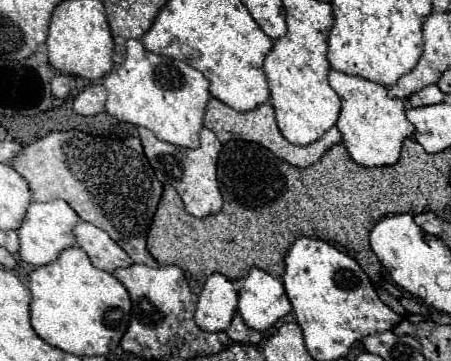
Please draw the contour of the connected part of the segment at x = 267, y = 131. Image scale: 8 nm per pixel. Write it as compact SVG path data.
M212 97L210 103L208 103L208 109L206 109L206 115L204 115L204 125L206 125L208 129L212 129L212 131L216 133L216 137L218 137L222 143L226 143L226 141L230 141L230 139L252 141L252 143L258 143L258 145L270 149L276 157L280 157L280 159L284 159L284 161L288 161L290 165L296 165L296 167L314 165L314 163L322 157L322 153L324 153L326 149L330 149L330 145L336 145L336 143L342 141L340 131L338 131L336 127L332 127L332 129L326 131L318 141L314 141L314 143L310 143L310 145L306 145L306 147L296 147L296 145L288 143L288 141L282 137L282 133L280 133L280 129L278 129L278 125L276 125L274 109L272 109L270 103L262 103L262 105L256 107L254 111L238 113L238 111L234 111L232 107L228 107L226 103L222 103L222 101L218 101L218 99Z

